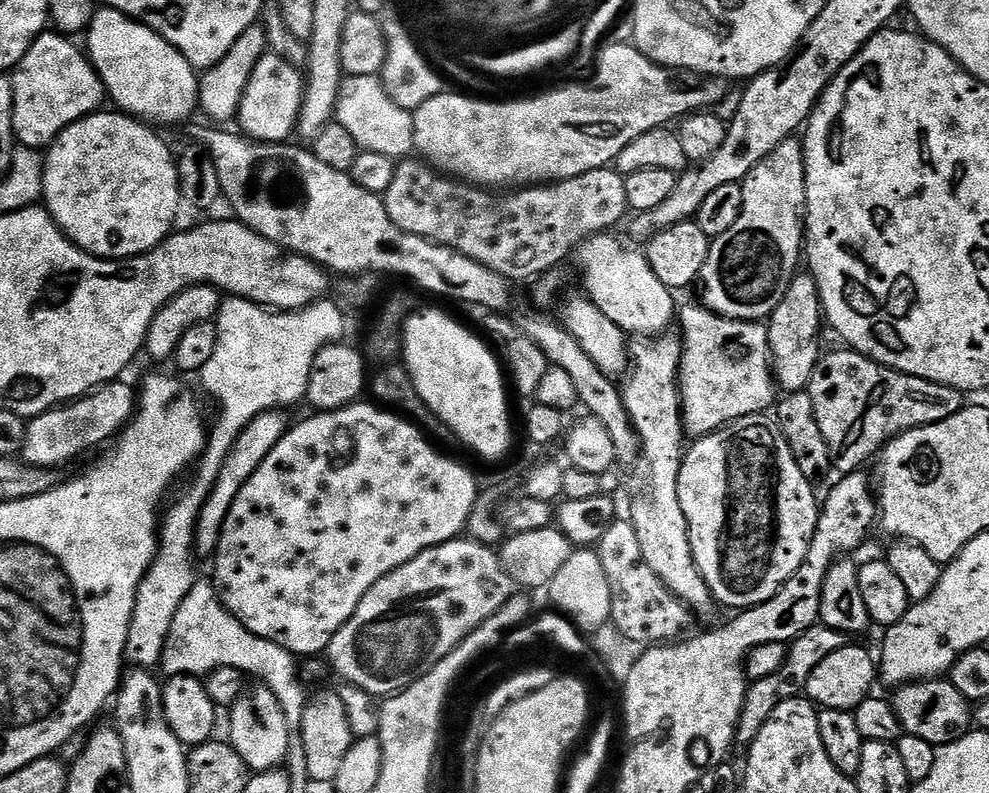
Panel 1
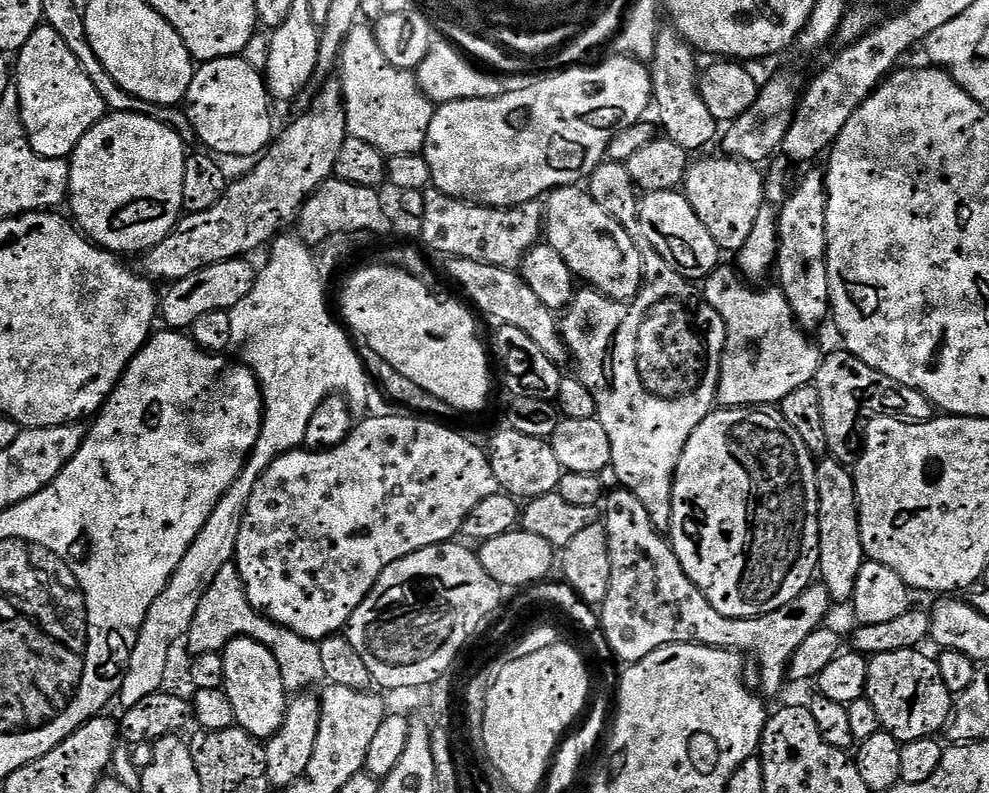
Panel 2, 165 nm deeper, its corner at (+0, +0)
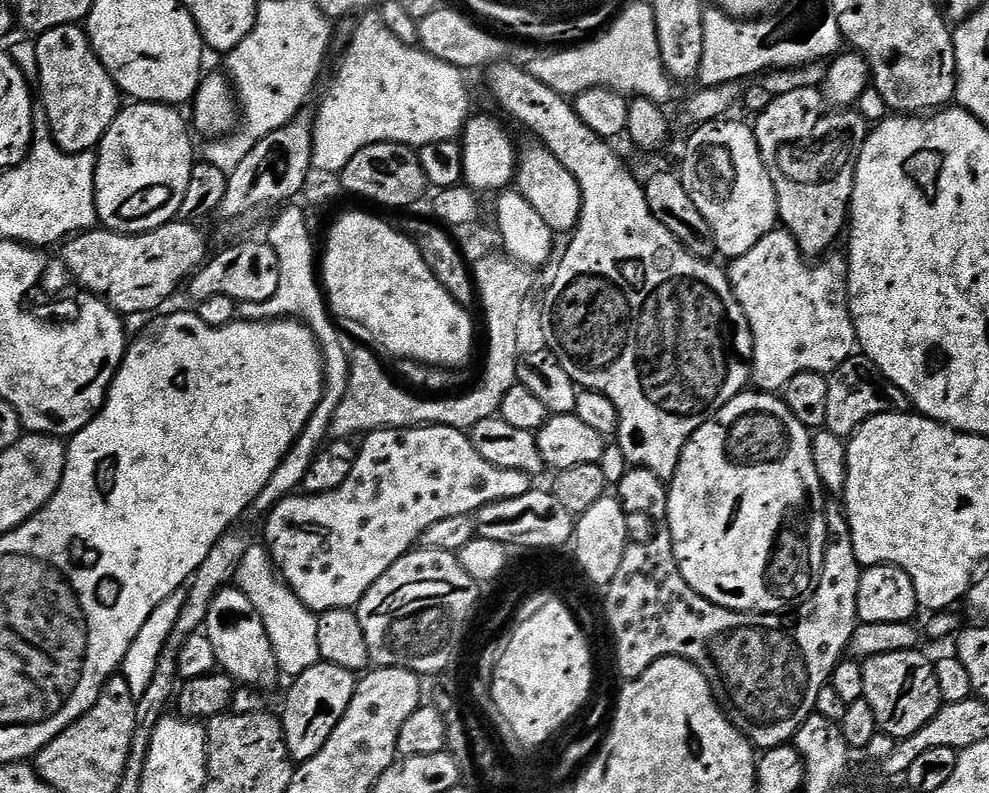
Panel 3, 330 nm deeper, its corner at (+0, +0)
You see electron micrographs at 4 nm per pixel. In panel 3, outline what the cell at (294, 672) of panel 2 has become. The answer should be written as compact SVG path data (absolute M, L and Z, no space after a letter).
M249 543L246 558L242 558L242 566L238 566L238 570L236 571L234 584L235 587L242 590L242 594L246 594L246 598L250 598L250 602L254 602L254 610L258 610L258 614L266 626L266 634L274 646L274 654L278 658L278 666L285 677L295 678L301 676L303 672L310 670L310 666L321 663L320 651L318 650L317 613L309 610L296 597L292 589L284 583L280 573L276 570L276 565L272 563L272 555L270 555L263 543Z

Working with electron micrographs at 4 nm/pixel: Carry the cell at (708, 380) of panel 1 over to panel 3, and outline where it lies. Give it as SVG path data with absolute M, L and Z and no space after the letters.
M774 230L766 234L754 250L746 250L746 254L727 265L732 293L752 331L750 380L759 391L779 393L790 378L803 372L831 374L857 351L856 331L848 312L848 261L843 255L831 256L813 262L800 253L792 235Z

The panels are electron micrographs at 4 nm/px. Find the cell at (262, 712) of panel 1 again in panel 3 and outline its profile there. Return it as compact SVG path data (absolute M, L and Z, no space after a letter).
M235 586L223 588L210 606L206 634L214 646L216 663L237 685L257 690L269 690L282 680L274 646L266 634L266 626L254 610L254 602Z

